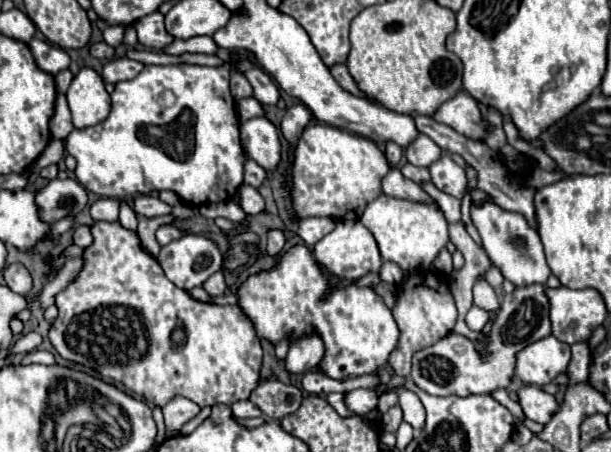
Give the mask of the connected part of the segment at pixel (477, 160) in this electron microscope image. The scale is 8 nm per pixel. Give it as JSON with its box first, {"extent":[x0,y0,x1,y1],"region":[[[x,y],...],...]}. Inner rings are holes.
{"extent":[413,115,537,229],"region":[[[413,115],[413,121],[415,121],[415,127],[417,131],[429,135],[443,151],[447,153],[459,153],[469,165],[473,165],[479,173],[479,181],[477,181],[477,189],[481,191],[487,191],[495,203],[507,211],[513,211],[513,213],[519,213],[527,219],[529,227],[531,229],[537,229],[537,217],[535,217],[535,203],[533,203],[533,195],[535,195],[535,189],[533,187],[527,187],[527,185],[521,185],[519,181],[515,179],[509,179],[507,177],[507,171],[505,167],[501,165],[497,153],[493,149],[489,149],[483,141],[473,141],[465,135],[459,135],[457,131],[453,131],[451,127],[443,125],[443,123],[437,123],[433,117],[425,117],[425,115]]]}

